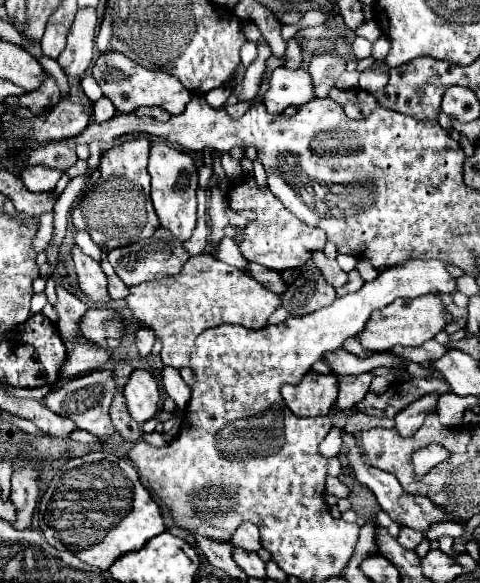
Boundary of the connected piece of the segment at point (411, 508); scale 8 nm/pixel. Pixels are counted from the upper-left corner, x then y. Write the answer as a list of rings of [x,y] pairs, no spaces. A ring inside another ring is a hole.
[[[343,434],[343,446],[341,446],[341,450],[347,452],[351,470],[355,472],[357,480],[359,480],[363,486],[367,486],[367,488],[377,496],[377,502],[379,502],[381,508],[391,516],[391,520],[395,520],[395,522],[403,522],[405,526],[409,526],[409,528],[413,528],[413,530],[419,530],[419,532],[425,532],[425,530],[429,528],[431,522],[443,522],[443,520],[449,520],[449,518],[443,514],[443,510],[441,510],[439,506],[435,506],[429,498],[407,494],[407,492],[401,488],[399,480],[397,480],[393,474],[367,466],[367,464],[363,462],[363,458],[361,458],[361,450],[359,450],[359,446],[357,446],[355,436],[351,436],[351,434]]]

